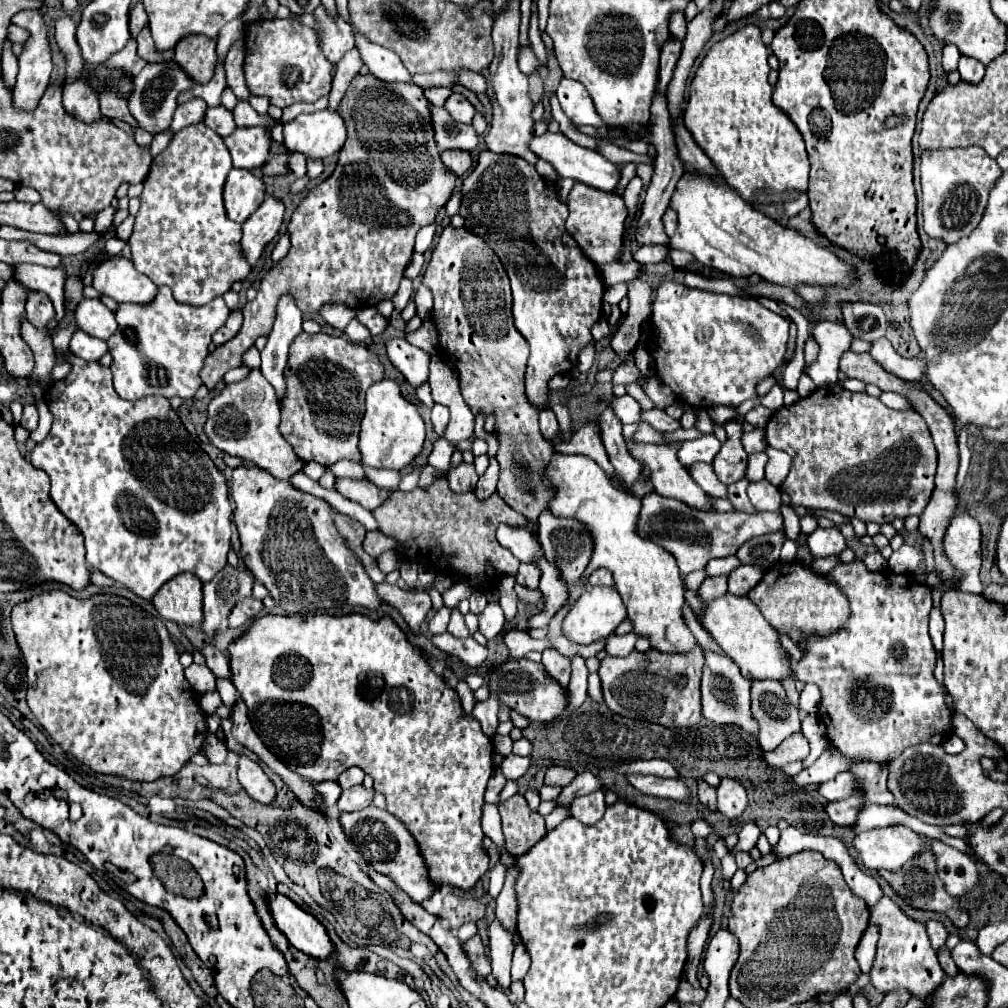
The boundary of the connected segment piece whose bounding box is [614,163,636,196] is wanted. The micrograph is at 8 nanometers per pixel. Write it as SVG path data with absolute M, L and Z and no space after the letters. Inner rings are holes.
M635 163L625 164L621 171L620 183L618 184L618 187L616 188L616 191L614 191L614 193L623 196L626 186L634 176L636 176L636 164Z

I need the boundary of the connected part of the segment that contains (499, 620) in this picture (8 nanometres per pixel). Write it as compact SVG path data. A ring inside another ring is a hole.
M490 601L486 609L480 613L480 631L486 639L496 637L504 625L504 611L498 601Z

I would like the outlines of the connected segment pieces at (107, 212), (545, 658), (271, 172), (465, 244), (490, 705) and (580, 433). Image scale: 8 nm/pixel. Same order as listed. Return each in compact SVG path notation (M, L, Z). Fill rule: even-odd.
M106 207L104 211L98 213L98 217L96 217L96 231L98 233L106 233L110 229L112 219L114 219L114 213L116 213L114 207Z
M546 649L542 653L542 663L546 667L546 671L550 673L550 677L554 677L560 685L568 685L570 681L570 659L560 655L556 649Z
M290 151L276 153L272 161L266 161L256 173L260 177L284 177L288 173L288 159L290 159Z
M452 225L444 227L438 243L432 249L430 263L426 267L422 283L432 291L434 295L434 309L432 309L432 321L438 327L440 333L440 351L442 355L452 361L460 375L460 389L464 395L464 401L472 407L476 413L478 409L482 413L494 411L496 415L496 429L500 431L500 449L498 449L498 463L500 463L500 481L498 481L498 493L504 497L504 501L528 521L536 521L540 511L548 507L548 489L540 485L540 473L544 465L548 463L548 457L552 457L552 445L544 441L538 429L538 409L532 407L526 391L524 391L524 373L526 373L526 361L528 361L528 341L522 337L522 333L514 325L512 317L512 293L510 293L510 281L508 275L488 245L480 241L474 233L466 231L464 227L454 229ZM464 267L468 267L468 285L464 283Z
M490 697L490 699L486 699L486 701L480 701L480 703L476 703L476 707L474 707L474 717L480 721L480 725L482 725L482 731L488 735L488 737L492 737L494 733L496 733L496 729L498 729L498 725L500 725L500 721L498 721L498 711L500 711L500 703L498 703L498 699L496 697Z
M586 421L574 435L568 443L562 443L558 447L558 451L564 451L564 453L582 453L582 455L588 455L592 457L600 467L606 469L608 477L614 479L614 469L610 469L610 461L608 461L608 455L606 455L606 449L604 449L604 443L602 443L602 437L600 437L600 427L596 421Z

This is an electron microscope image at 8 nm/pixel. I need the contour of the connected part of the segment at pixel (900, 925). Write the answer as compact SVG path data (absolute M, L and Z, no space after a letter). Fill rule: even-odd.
M882 897L882 901L870 911L870 921L880 927L876 959L870 971L872 985L880 993L890 993L894 989L906 989L918 999L932 997L932 993L944 983L946 973L942 971L936 951L930 945L924 923L908 917L890 897Z

